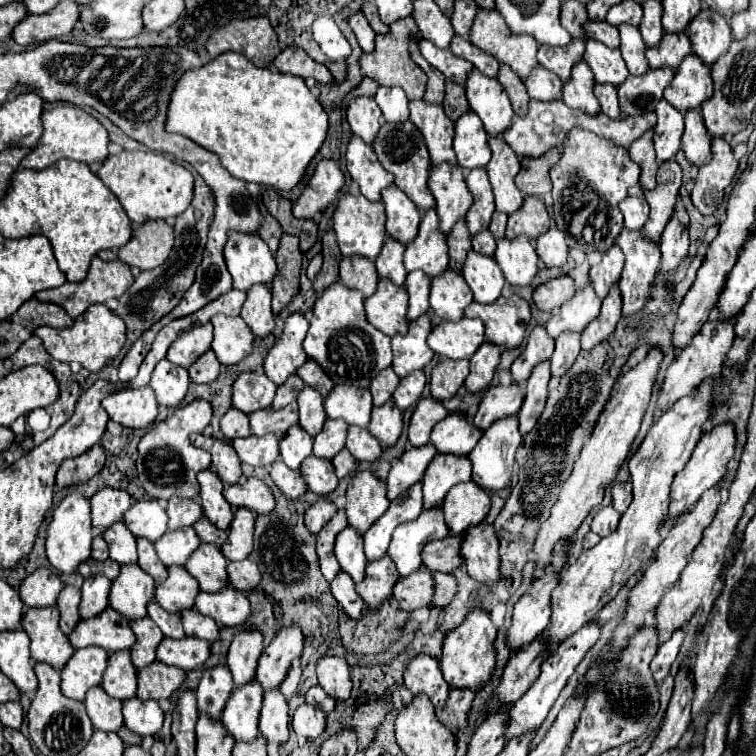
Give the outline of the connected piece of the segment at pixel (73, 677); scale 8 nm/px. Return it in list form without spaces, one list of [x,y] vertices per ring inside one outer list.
[[[101,647],[77,649],[61,669],[61,693],[69,699],[83,701],[87,689],[101,685],[109,653]]]

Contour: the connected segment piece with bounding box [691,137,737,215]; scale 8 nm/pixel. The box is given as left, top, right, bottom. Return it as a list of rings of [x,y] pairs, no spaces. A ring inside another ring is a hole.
[[[715,137],[711,141],[711,151],[713,159],[711,163],[699,167],[691,191],[691,201],[703,215],[717,211],[717,207],[723,203],[725,187],[737,173],[737,159],[733,157],[731,145],[723,137]]]

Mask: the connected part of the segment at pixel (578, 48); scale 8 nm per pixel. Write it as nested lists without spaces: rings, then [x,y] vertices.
[[[571,39],[569,45],[565,47],[551,47],[551,45],[539,45],[537,51],[537,61],[557,73],[561,81],[567,81],[571,75],[573,63],[583,59],[585,51],[585,39]]]

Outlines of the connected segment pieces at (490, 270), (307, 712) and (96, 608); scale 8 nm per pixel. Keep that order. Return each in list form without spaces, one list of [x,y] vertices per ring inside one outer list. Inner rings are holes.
[[[469,251],[461,273],[477,303],[493,303],[501,295],[505,279],[493,257]]]
[[[303,703],[297,707],[291,725],[301,739],[317,739],[325,731],[325,715],[317,707]]]
[[[105,575],[87,577],[81,587],[79,615],[83,619],[99,615],[109,605],[109,589],[111,589],[111,581]]]

